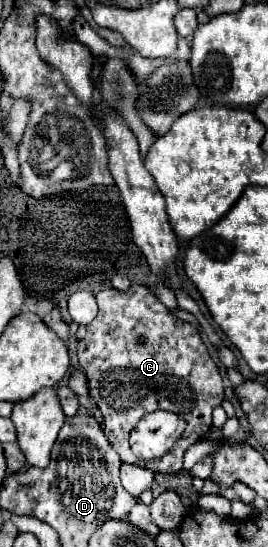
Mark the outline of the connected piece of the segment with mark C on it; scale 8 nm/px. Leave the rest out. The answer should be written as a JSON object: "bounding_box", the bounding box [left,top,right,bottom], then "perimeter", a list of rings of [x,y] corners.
{"bounding_box":[78,285,224,473],"perimeter":[[[132,285],[128,291],[104,289],[96,293],[96,303],[98,303],[98,315],[94,317],[94,321],[86,325],[86,337],[78,341],[78,361],[86,373],[86,379],[90,385],[90,397],[100,409],[104,435],[110,441],[112,449],[122,457],[122,461],[138,465],[140,461],[130,451],[130,445],[128,445],[128,437],[134,425],[146,413],[152,413],[156,409],[178,413],[188,423],[186,433],[190,433],[190,439],[180,437],[178,443],[172,447],[170,455],[158,459],[154,465],[148,465],[148,463],[144,465],[144,467],[150,467],[154,473],[178,473],[182,469],[184,451],[190,445],[194,445],[212,427],[212,409],[218,407],[224,399],[222,375],[218,373],[218,367],[212,361],[210,351],[200,339],[196,327],[176,319],[170,313],[170,309],[164,307],[146,287]]]}

